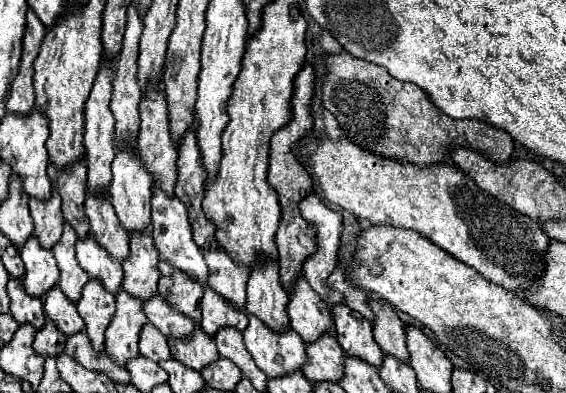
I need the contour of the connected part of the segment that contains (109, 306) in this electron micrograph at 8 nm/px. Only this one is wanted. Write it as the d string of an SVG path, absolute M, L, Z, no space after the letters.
M89 280L83 286L83 294L77 302L77 310L81 318L85 320L85 332L93 344L93 348L99 352L103 348L103 332L109 326L113 314L115 314L115 296L111 292L105 292L101 288L99 280Z

